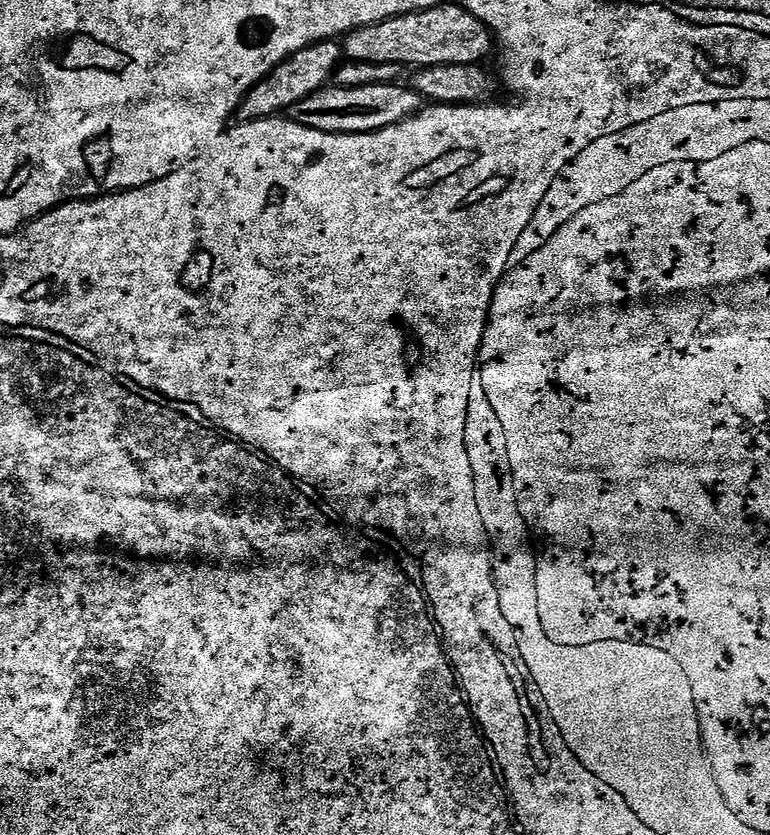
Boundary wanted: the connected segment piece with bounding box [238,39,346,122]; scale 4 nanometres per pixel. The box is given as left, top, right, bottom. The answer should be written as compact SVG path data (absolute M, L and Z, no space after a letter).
M339 39L323 40L314 46L306 46L306 50L298 50L298 54L289 56L286 62L282 62L269 76L262 78L262 82L255 84L250 91L244 95L244 101L240 103L238 113L239 119L243 122L254 122L255 120L270 120L279 117L281 114L291 113L302 98L310 98L310 94L321 92L335 81L336 72L341 64L345 63L344 46Z

